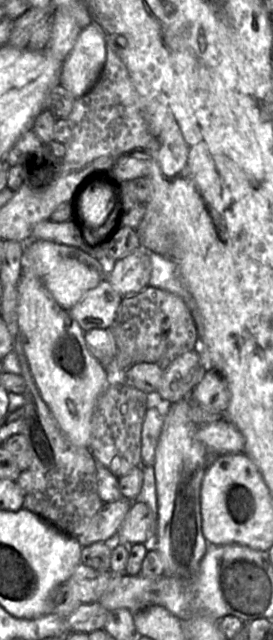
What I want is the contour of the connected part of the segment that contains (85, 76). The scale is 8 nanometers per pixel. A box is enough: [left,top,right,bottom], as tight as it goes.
[60,23,106,98]

